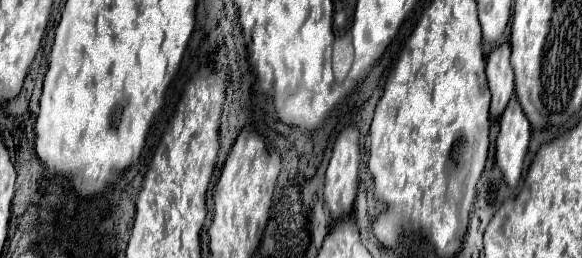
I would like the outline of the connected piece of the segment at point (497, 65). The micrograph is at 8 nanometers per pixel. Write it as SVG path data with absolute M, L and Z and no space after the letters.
M501 42L497 48L493 48L487 56L487 82L491 90L491 116L499 118L513 96L513 68L509 64L511 46L507 42Z

